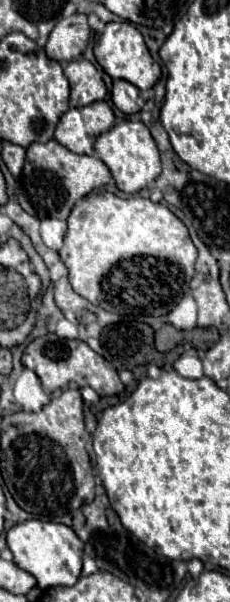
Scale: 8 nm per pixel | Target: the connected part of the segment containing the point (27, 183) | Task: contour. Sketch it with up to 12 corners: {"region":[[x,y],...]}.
{"region":[[55,139],[27,147],[19,205],[67,219],[107,165]]}

